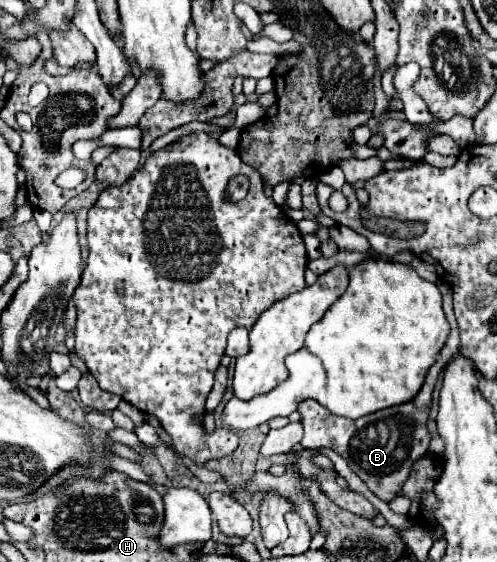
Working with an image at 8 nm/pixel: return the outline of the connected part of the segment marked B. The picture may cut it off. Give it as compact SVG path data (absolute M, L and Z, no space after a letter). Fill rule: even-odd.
M439 280L437 286L441 290L442 306L447 322L451 324L451 334L449 334L445 348L443 348L445 354L439 352L441 356L429 368L427 380L423 382L423 388L419 390L415 400L411 400L411 404L401 404L399 408L387 408L383 412L375 412L375 414L359 418L359 420L347 420L341 416L333 416L317 400L303 400L299 404L301 422L305 428L305 436L301 440L301 446L303 448L325 446L325 448L335 450L337 454L341 454L347 460L347 464L369 486L369 490L375 492L385 502L391 502L395 498L395 492L399 490L399 486L409 476L409 468L413 466L413 462L419 460L429 450L431 436L427 432L425 422L429 418L431 392L433 392L433 386L437 382L437 376L443 372L443 366L447 364L447 360L451 360L451 356L459 348L459 328L457 328L457 320L455 320L454 315L451 288L445 280Z

